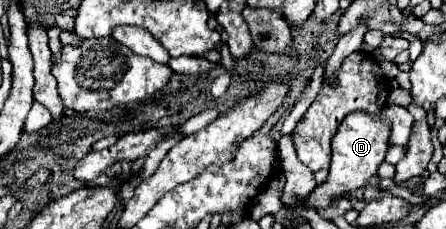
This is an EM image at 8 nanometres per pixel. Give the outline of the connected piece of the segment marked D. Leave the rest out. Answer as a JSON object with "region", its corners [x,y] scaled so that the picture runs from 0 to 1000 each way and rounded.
{"region":[[[821,480],[785,489],[767,524],[767,541],[758,550],[758,576],[744,603],[744,725],[735,751],[735,786],[731,803],[704,821],[691,891],[735,900],[735,882],[762,865],[767,838],[812,821],[843,760],[852,707],[861,699],[870,655],[870,603],[874,603],[874,559],[852,524],[852,498],[830,498]]]}

